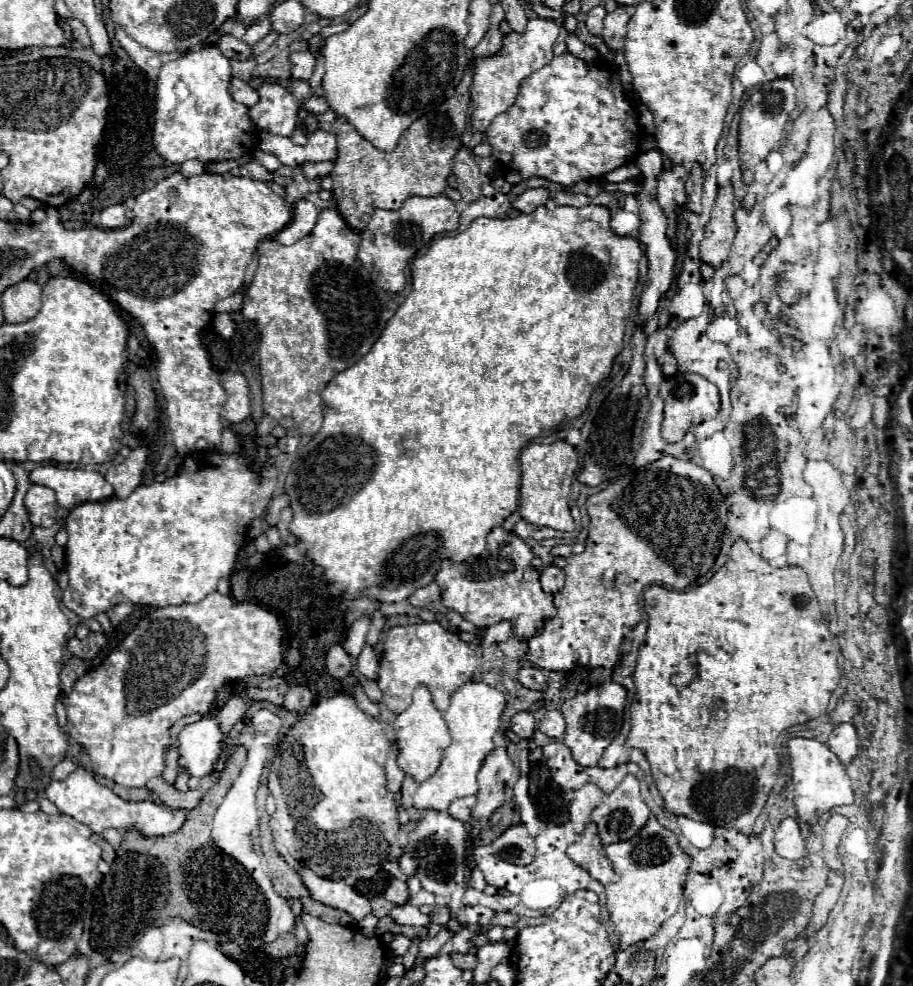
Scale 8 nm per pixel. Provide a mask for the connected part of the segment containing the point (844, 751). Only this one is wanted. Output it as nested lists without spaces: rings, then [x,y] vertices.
[[[837,724],[827,740],[827,746],[837,754],[837,758],[847,764],[859,752],[859,738],[853,724]]]

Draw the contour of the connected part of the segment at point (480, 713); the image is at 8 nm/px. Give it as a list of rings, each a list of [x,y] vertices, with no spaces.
[[[467,682],[453,696],[445,710],[445,722],[451,730],[451,746],[445,750],[443,762],[429,780],[423,780],[413,796],[417,810],[439,810],[445,812],[457,798],[473,796],[477,792],[477,772],[485,756],[493,750],[493,736],[499,730],[501,714],[505,710],[505,694],[483,682]]]

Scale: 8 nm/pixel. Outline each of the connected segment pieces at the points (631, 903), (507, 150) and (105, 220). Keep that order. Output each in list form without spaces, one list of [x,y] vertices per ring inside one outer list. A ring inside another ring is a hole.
[[[653,814],[637,836],[627,842],[609,844],[605,852],[615,872],[619,874],[619,880],[615,884],[605,886],[605,906],[609,910],[615,934],[619,936],[619,948],[625,950],[631,944],[651,938],[659,930],[659,926],[677,912],[691,858],[681,850],[677,836],[671,830],[663,828]]]
[[[565,52],[565,54],[557,56],[557,58],[553,58],[553,60],[551,60],[547,66],[543,66],[541,70],[533,72],[533,74],[521,84],[519,96],[517,96],[515,104],[503,114],[503,120],[499,120],[499,124],[497,124],[497,118],[495,118],[495,120],[489,124],[489,128],[487,128],[487,140],[489,140],[489,144],[493,146],[493,158],[499,160],[499,162],[503,162],[503,164],[507,164],[507,166],[511,166],[513,170],[517,170],[525,180],[527,180],[527,178],[533,178],[533,176],[539,176],[539,178],[545,178],[545,180],[549,180],[549,182],[561,184],[565,190],[569,190],[573,184],[577,184],[577,182],[581,182],[581,180],[599,180],[599,178],[603,178],[607,172],[613,172],[615,168],[627,164],[627,162],[633,158],[633,154],[639,150],[639,124],[637,124],[635,108],[633,108],[633,104],[627,100],[627,94],[623,92],[623,86],[621,86],[621,80],[619,80],[619,74],[617,74],[617,72],[611,72],[611,70],[605,68],[603,64],[601,64],[601,66],[589,66],[589,64],[585,64],[583,60],[575,58],[573,54]]]
[[[121,204],[103,208],[101,214],[99,214],[99,224],[101,224],[103,228],[123,228],[123,226],[127,224],[125,208],[123,208]]]

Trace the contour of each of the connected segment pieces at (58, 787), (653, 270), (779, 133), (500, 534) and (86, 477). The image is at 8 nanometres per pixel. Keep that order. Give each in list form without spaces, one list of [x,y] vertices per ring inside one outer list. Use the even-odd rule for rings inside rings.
[[[79,766],[73,774],[69,774],[63,782],[53,780],[49,788],[45,790],[45,796],[67,816],[87,824],[95,834],[103,834],[107,828],[135,828],[141,836],[155,838],[155,836],[167,836],[177,832],[187,816],[187,810],[183,808],[171,808],[167,804],[155,804],[151,800],[123,800],[107,786],[99,784],[91,772],[87,772],[83,766]]]
[[[649,150],[645,154],[639,154],[635,164],[641,168],[643,172],[643,182],[641,182],[641,190],[635,194],[635,198],[639,200],[639,218],[641,218],[641,226],[639,226],[639,240],[643,244],[647,244],[647,258],[649,258],[649,276],[645,282],[645,288],[641,292],[641,304],[639,304],[639,324],[643,326],[657,310],[657,304],[661,300],[661,296],[669,290],[671,280],[673,280],[673,268],[675,268],[675,248],[671,244],[671,240],[667,238],[667,216],[663,212],[663,208],[657,202],[657,174],[663,168],[663,160],[661,160],[661,152],[659,150]]]
[[[777,78],[773,82],[763,84],[757,92],[751,94],[751,98],[741,108],[741,120],[739,120],[739,160],[743,170],[743,182],[753,182],[753,170],[755,166],[767,158],[771,150],[777,150],[785,138],[785,124],[789,120],[789,114],[795,108],[795,86],[789,78]]]
[[[499,526],[489,532],[487,552],[483,556],[469,558],[465,562],[441,562],[441,568],[435,576],[435,582],[441,588],[441,602],[449,610],[459,612],[465,620],[481,628],[493,626],[501,620],[511,620],[515,636],[529,640],[541,632],[543,620],[555,616],[553,596],[543,592],[539,584],[539,572],[529,564],[531,558],[531,548],[513,532],[507,532]]]
[[[47,464],[35,468],[29,478],[33,484],[55,490],[57,504],[69,510],[81,502],[107,500],[113,496],[113,486],[99,472],[93,470],[73,470]]]

